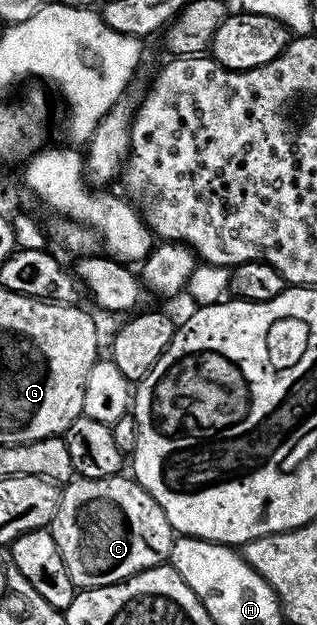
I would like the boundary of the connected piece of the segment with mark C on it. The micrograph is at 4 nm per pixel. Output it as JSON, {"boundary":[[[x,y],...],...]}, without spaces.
{"boundary":[[[118,474],[109,477],[97,478],[96,480],[87,480],[82,478],[72,479],[70,484],[62,485],[59,494],[59,505],[55,511],[55,516],[52,518],[49,530],[53,534],[53,542],[57,542],[57,550],[61,550],[61,558],[65,562],[65,570],[69,570],[69,578],[75,583],[76,589],[82,590],[85,588],[100,588],[101,586],[109,586],[121,582],[130,576],[136,576],[138,572],[143,572],[146,568],[155,568],[159,564],[168,563],[171,546],[173,541],[173,529],[171,523],[165,518],[165,514],[161,510],[161,506],[144,491],[133,478],[127,480],[123,474]]]}

